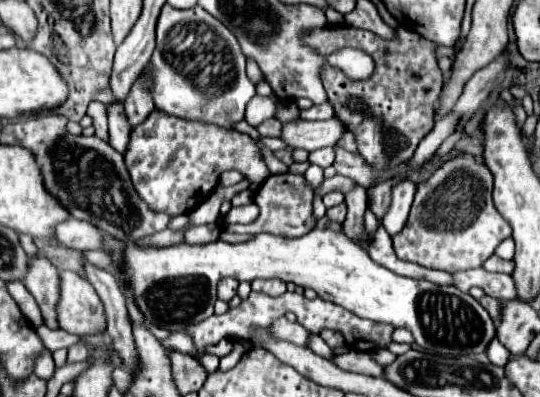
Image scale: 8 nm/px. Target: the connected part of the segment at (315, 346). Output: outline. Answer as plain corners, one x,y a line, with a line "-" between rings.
314,335
312,337
312,341
310,341
310,349
314,351
314,353
318,353
318,355
322,355
322,357
326,357
326,359
334,359
334,351
324,343
324,339
322,337
318,337
318,335

